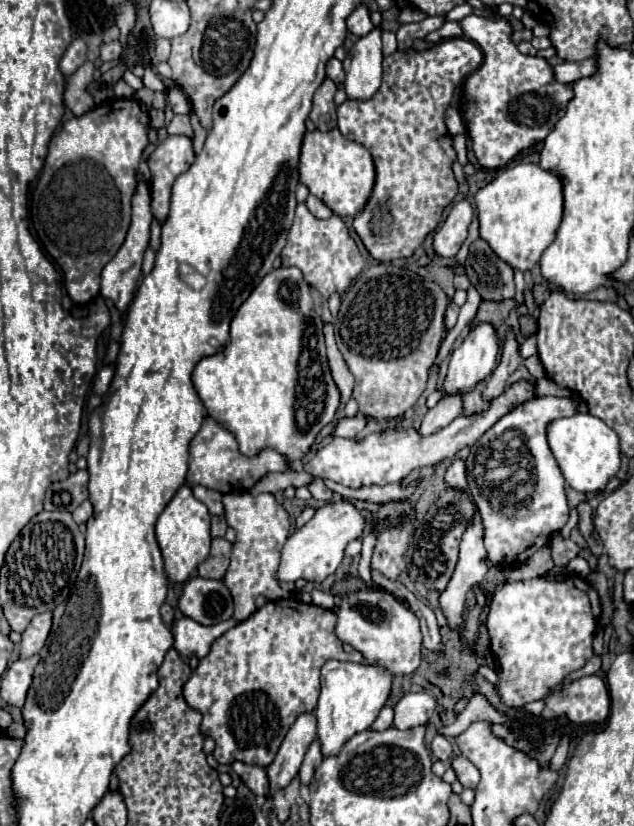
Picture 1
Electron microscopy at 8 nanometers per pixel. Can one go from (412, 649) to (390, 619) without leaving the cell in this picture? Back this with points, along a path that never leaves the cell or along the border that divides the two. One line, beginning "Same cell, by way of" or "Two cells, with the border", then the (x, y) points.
Same cell, by way of (400, 633)

